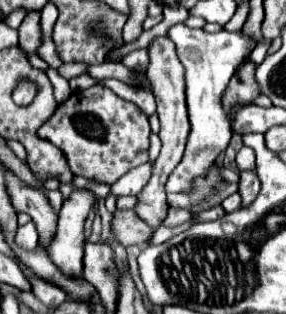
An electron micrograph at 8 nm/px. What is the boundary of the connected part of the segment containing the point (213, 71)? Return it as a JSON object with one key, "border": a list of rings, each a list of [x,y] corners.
{"border":[[[174,24],[168,30],[168,38],[176,44],[178,58],[182,60],[186,68],[186,102],[188,102],[188,114],[190,114],[190,136],[186,142],[184,158],[170,174],[170,180],[166,182],[166,192],[192,192],[194,180],[208,176],[210,166],[218,158],[222,150],[226,150],[232,128],[228,114],[222,106],[224,90],[234,76],[236,68],[248,58],[250,54],[250,40],[246,40],[240,32],[226,32],[220,30],[216,34],[206,34],[202,28],[188,28],[184,24]]]}

